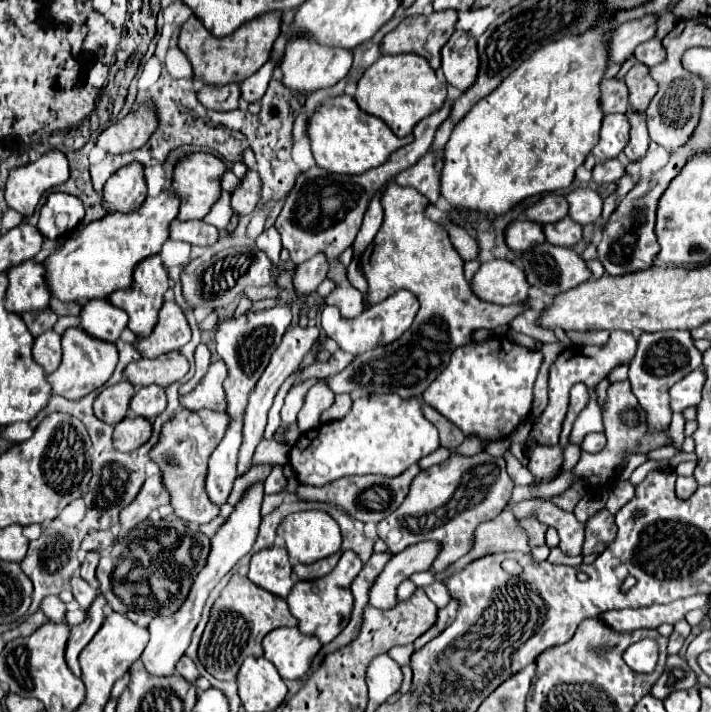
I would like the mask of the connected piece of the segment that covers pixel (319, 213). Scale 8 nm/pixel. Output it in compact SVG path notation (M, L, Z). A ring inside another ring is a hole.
M446 100L446 104L438 112L420 120L420 124L416 124L413 129L414 140L410 144L406 144L404 148L398 148L388 158L388 162L384 162L378 168L372 168L360 176L342 176L342 174L330 174L318 166L312 166L296 178L296 184L294 184L292 192L288 194L284 208L274 226L282 236L282 248L286 248L290 252L290 258L296 266L310 260L316 254L326 256L328 278L334 280L338 288L334 288L324 298L324 304L336 306L344 318L360 316L360 312L364 312L364 304L362 304L362 294L356 288L350 288L348 278L346 278L346 268L338 258L354 242L354 238L362 226L362 216L364 216L372 196L380 188L384 188L390 180L394 180L402 170L414 166L418 162L418 158L422 158L426 154L426 150L432 146L436 128L448 118L450 106L452 106L452 102Z

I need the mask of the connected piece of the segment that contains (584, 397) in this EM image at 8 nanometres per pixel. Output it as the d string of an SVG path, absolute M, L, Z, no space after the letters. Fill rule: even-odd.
M574 384L572 392L570 392L570 404L568 404L568 412L562 424L562 432L560 432L560 444L566 446L573 428L576 416L580 414L580 410L588 404L588 390L584 384Z

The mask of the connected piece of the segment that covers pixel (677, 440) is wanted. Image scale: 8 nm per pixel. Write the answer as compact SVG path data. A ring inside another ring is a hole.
M674 414L672 416L672 422L670 422L670 428L672 428L672 438L674 438L674 448L676 448L676 454L682 452L682 442L684 442L684 418L682 414Z

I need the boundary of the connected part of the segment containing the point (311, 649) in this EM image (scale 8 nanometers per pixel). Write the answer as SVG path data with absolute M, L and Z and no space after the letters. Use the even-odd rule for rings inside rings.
M276 628L266 634L262 646L264 658L276 666L278 674L284 680L294 680L308 672L322 644L316 636L302 634L298 628Z

